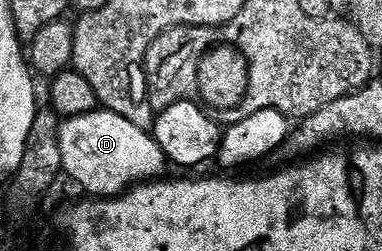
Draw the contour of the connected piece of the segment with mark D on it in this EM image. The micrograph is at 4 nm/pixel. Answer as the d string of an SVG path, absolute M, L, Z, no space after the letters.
M106 109L63 119L59 140L63 175L84 187L91 197L122 195L138 184L158 180L164 174L163 166L169 163L151 131L137 129L133 121L125 121L125 117Z

